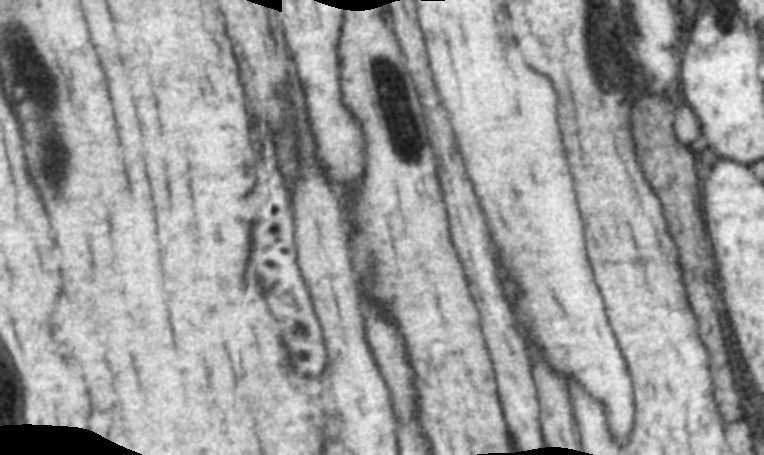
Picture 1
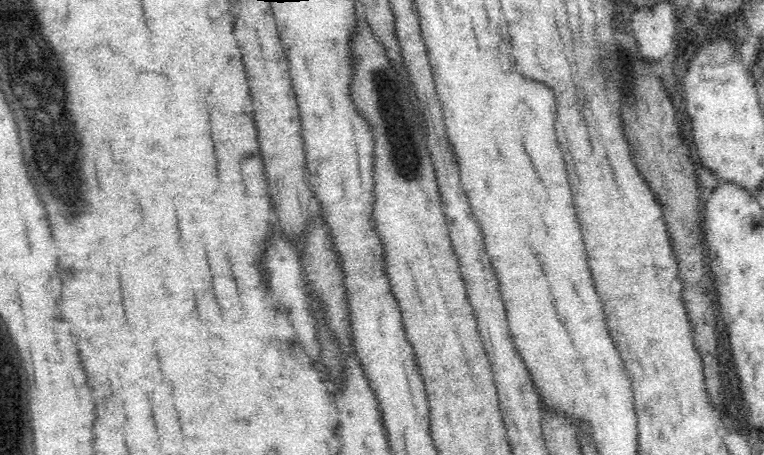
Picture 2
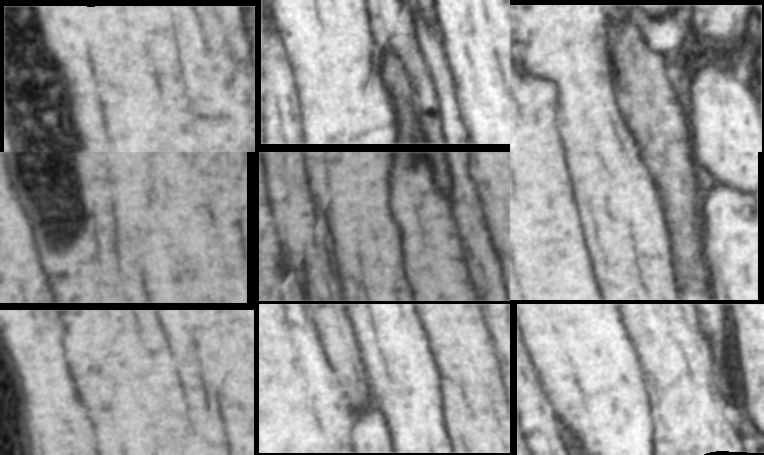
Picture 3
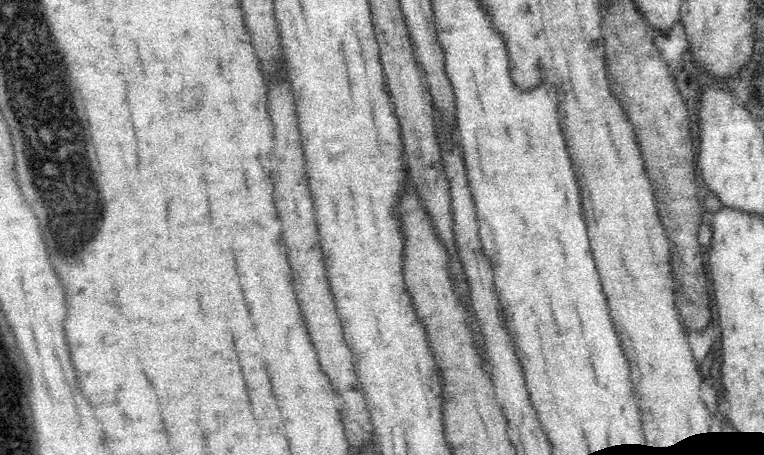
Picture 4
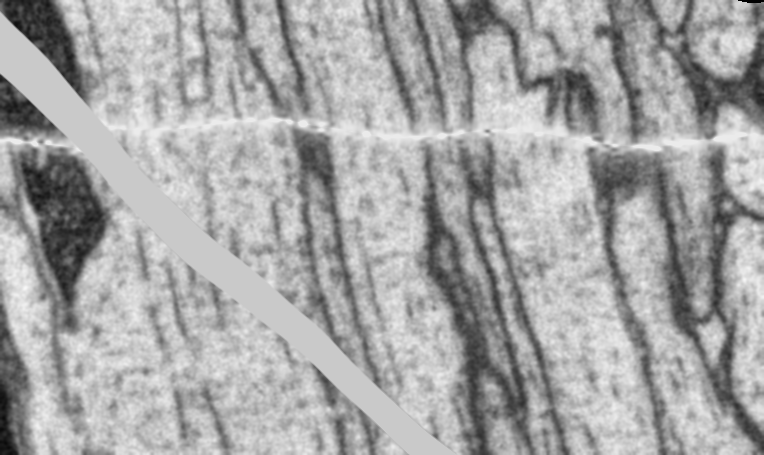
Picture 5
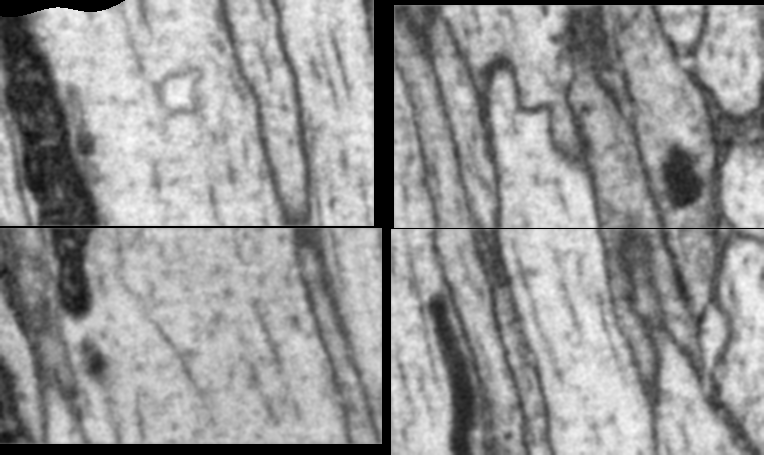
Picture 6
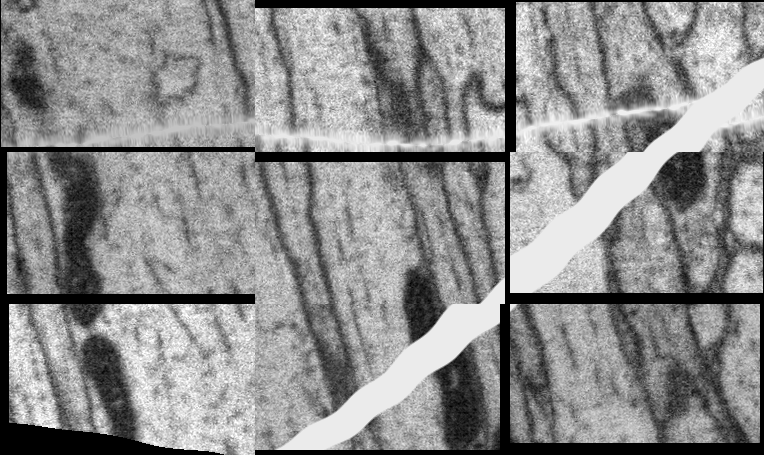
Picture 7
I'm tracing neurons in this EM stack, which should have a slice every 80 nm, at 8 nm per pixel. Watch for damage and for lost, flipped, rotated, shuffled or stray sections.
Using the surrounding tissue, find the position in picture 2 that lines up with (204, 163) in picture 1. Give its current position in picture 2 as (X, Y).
(206, 151)

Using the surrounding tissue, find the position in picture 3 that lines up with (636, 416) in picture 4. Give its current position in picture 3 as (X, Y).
(647, 408)

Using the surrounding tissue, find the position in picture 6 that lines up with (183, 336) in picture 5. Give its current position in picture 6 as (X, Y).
(187, 313)

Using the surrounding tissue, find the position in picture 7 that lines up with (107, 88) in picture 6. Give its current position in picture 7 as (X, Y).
(101, 74)

